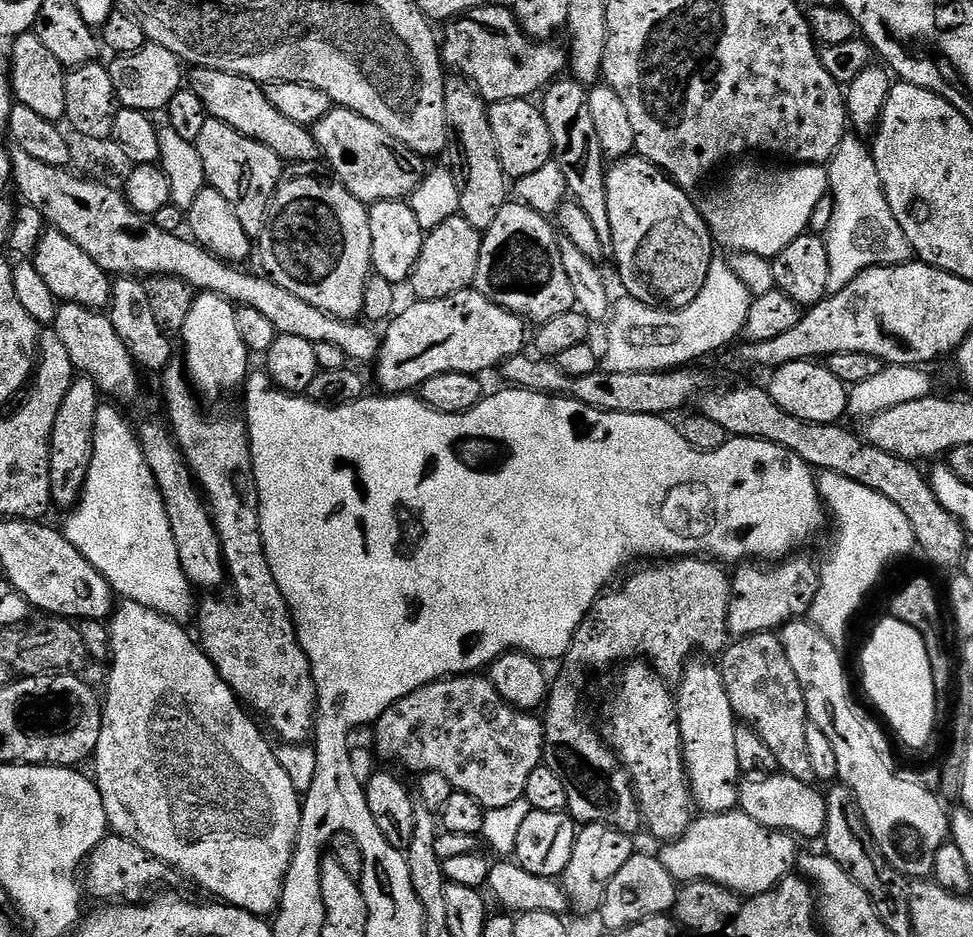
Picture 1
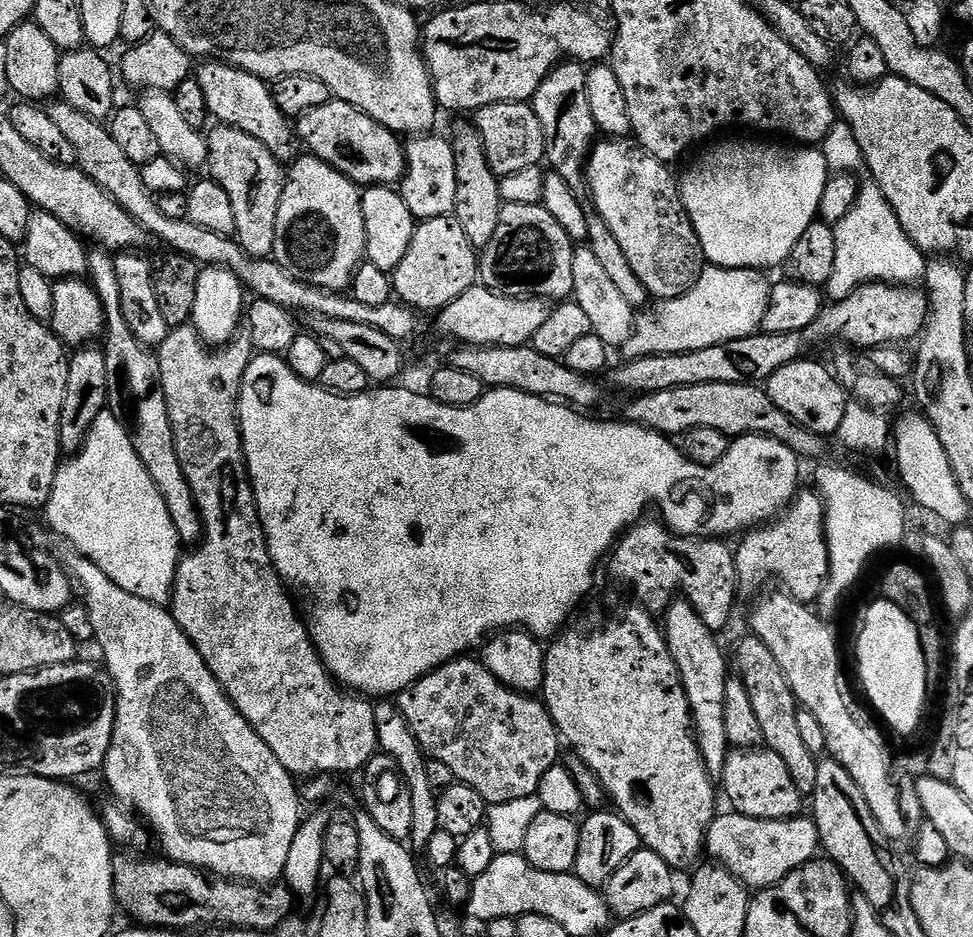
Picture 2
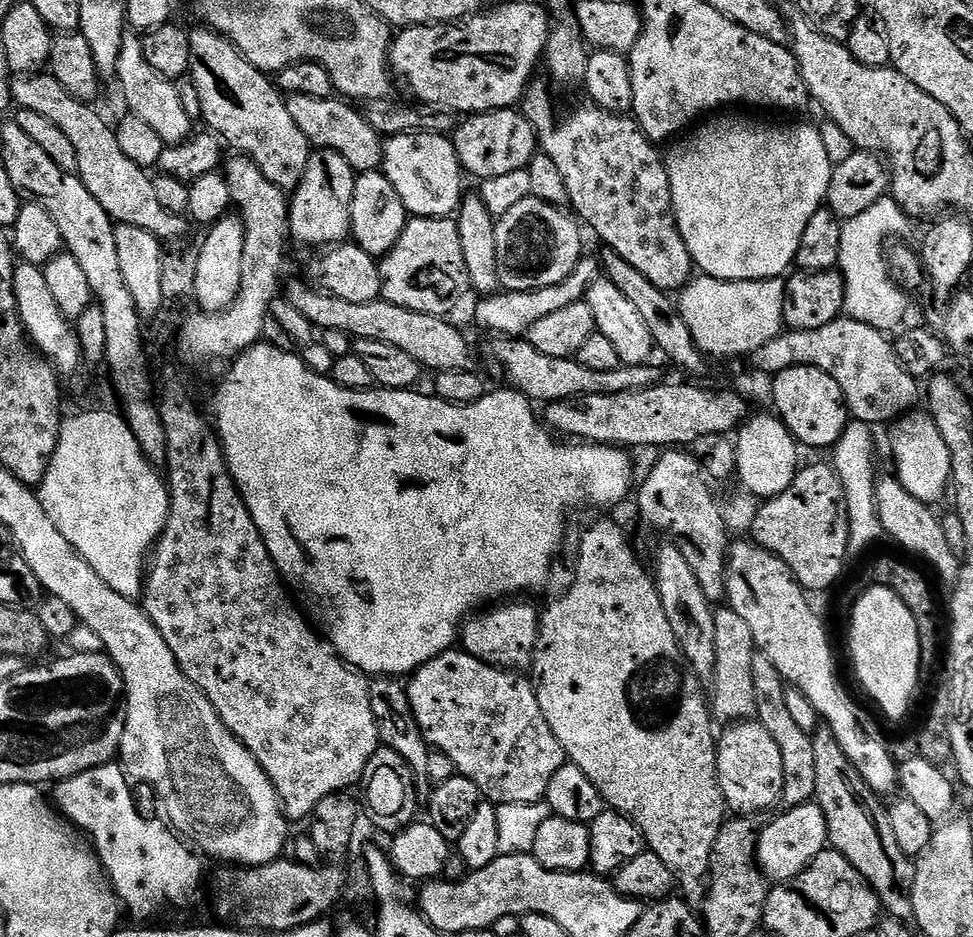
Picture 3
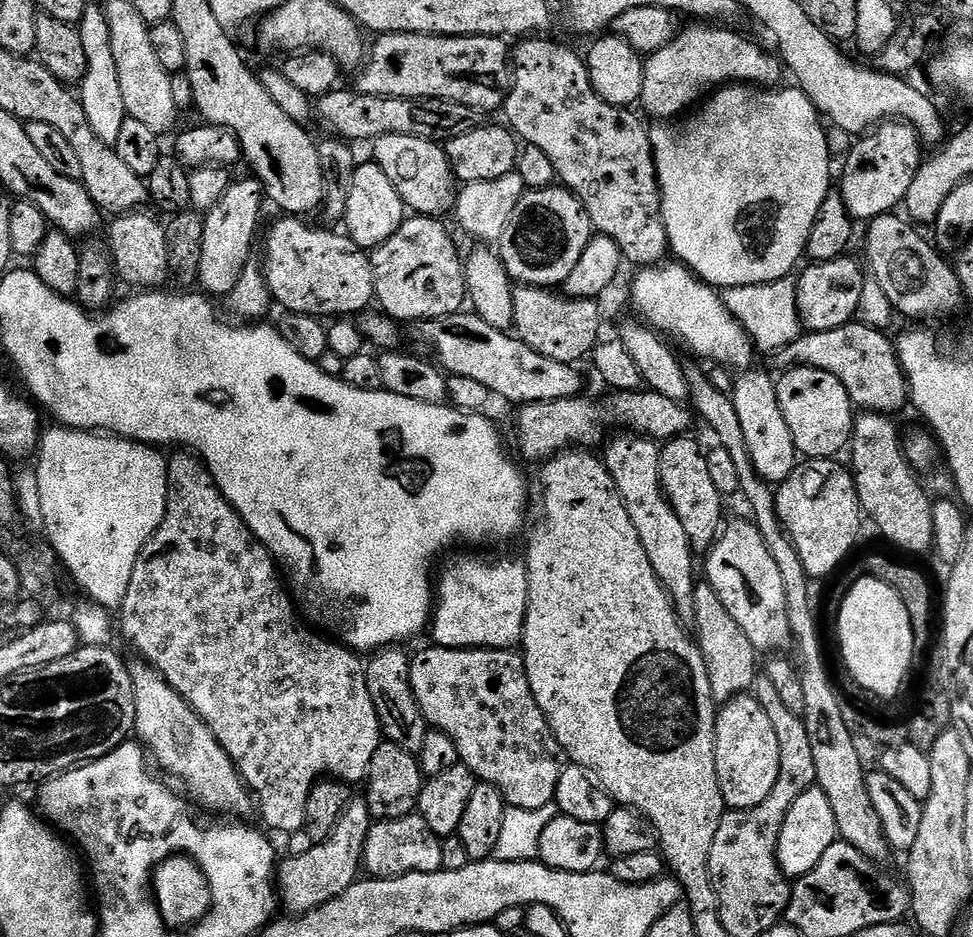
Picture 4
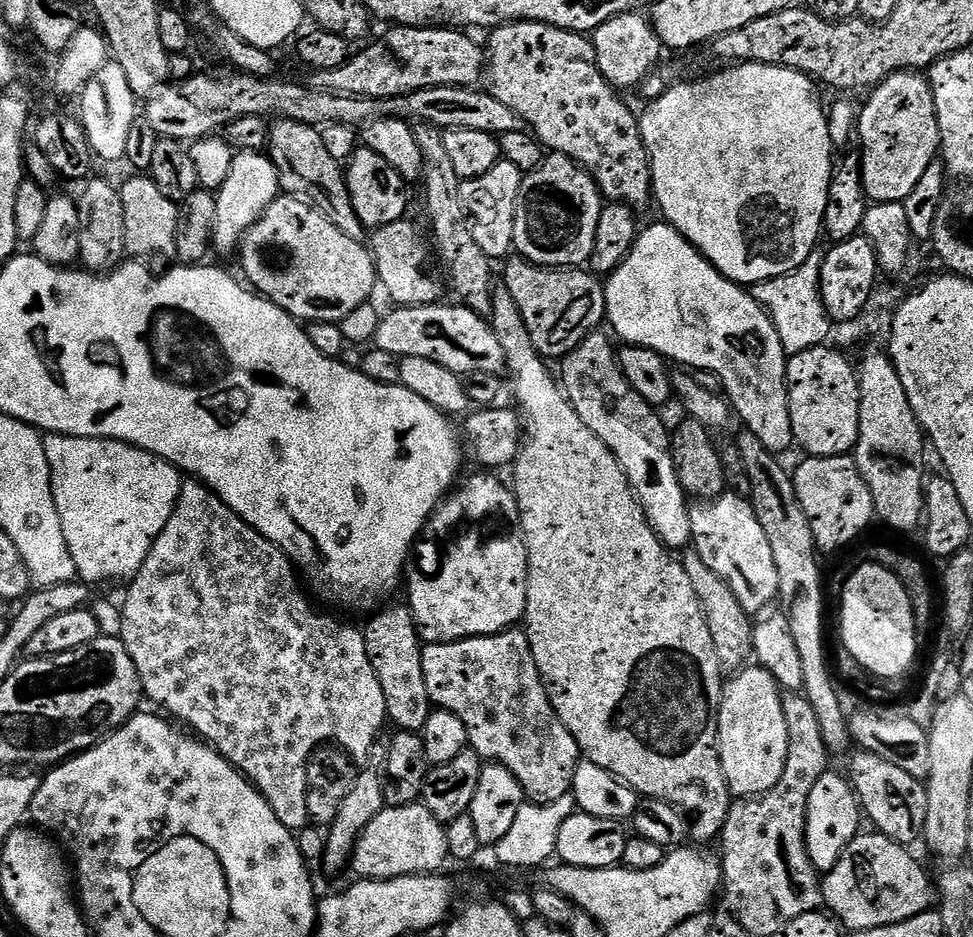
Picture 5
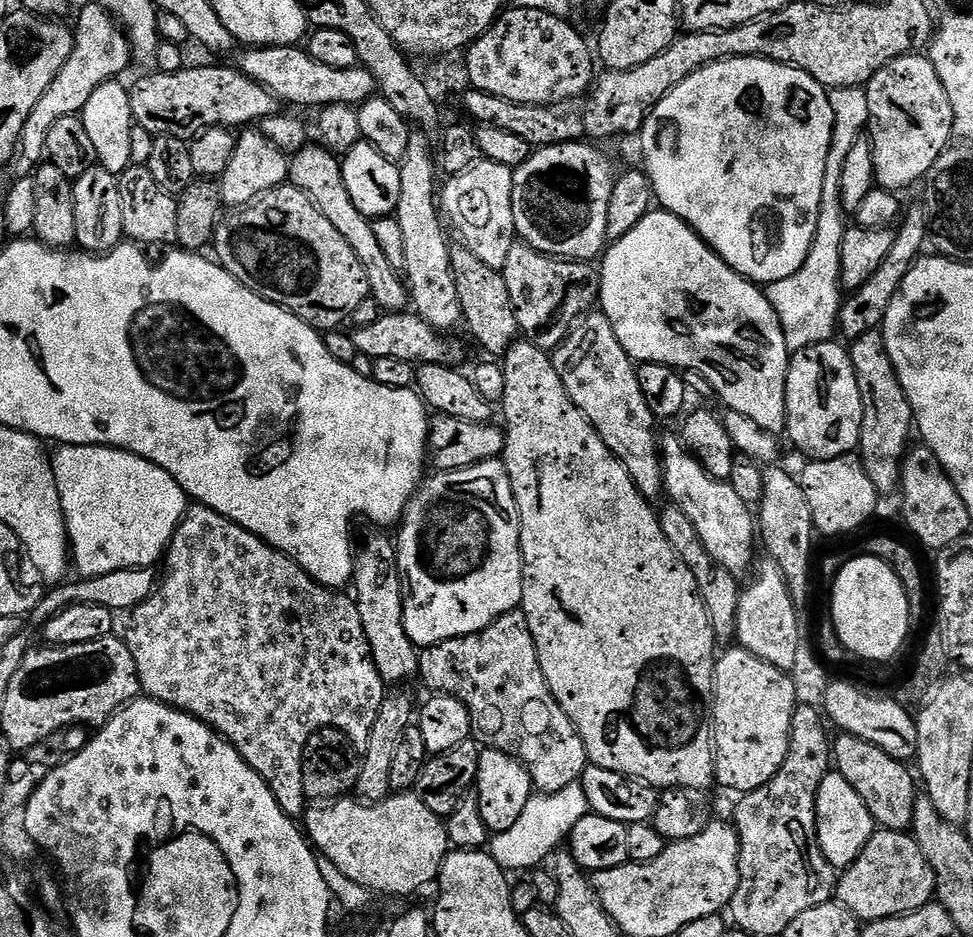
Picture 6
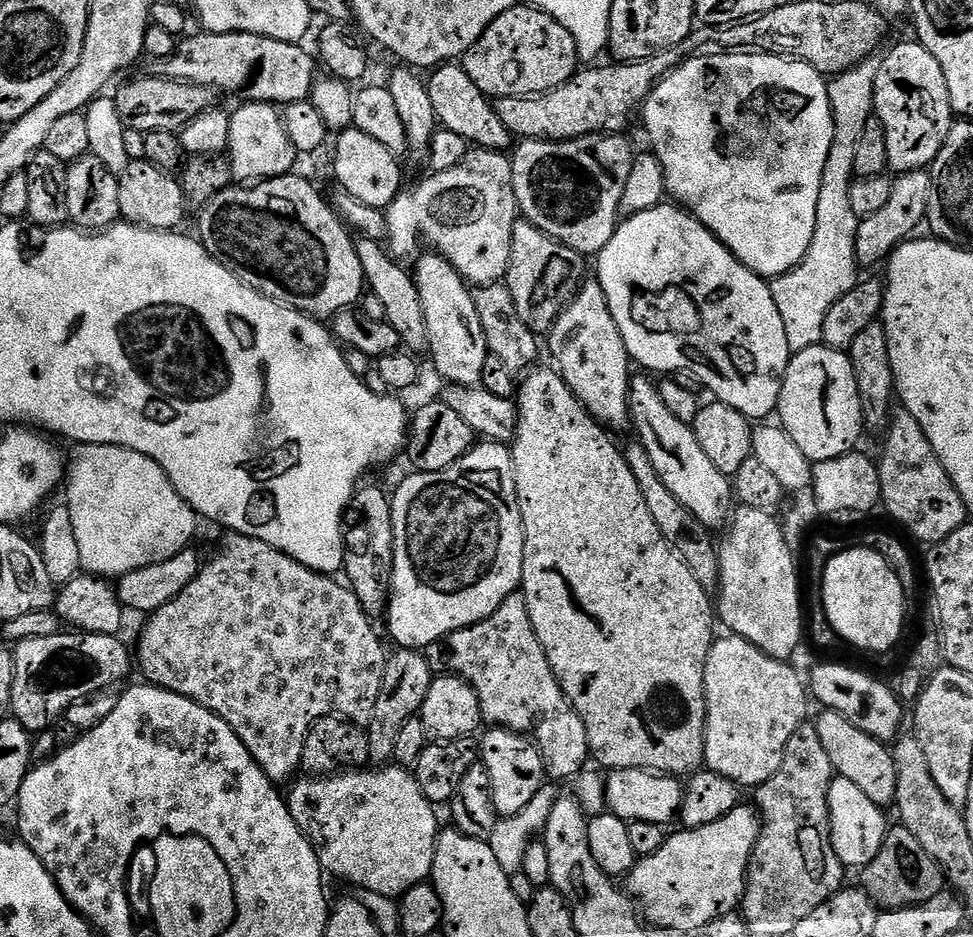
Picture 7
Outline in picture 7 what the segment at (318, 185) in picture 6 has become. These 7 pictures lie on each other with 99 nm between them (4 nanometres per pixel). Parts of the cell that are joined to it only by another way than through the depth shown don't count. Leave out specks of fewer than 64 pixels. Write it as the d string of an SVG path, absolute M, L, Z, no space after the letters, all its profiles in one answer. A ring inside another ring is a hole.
M357 239L356 249L358 250L358 262L362 262L367 291L373 292L382 301L382 307L386 310L384 320L390 326L394 326L394 330L398 330L401 345L413 354L427 353L426 318L422 311L422 298L418 294L415 275L409 269L407 272L400 265L403 263L393 256L379 239Z

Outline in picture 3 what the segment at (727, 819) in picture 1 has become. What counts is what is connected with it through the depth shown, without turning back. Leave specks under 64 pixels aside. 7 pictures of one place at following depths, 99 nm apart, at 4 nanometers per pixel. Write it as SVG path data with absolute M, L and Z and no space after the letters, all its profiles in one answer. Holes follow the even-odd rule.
M815 802L800 804L781 813L777 820L759 829L756 841L756 863L772 882L783 882L803 872L819 852L825 851L828 844L826 818Z

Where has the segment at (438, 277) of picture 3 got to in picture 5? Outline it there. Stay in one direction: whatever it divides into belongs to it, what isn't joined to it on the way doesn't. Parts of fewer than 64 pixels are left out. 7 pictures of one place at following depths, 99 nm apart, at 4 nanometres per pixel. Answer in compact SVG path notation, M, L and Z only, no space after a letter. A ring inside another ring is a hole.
M405 218L375 229L371 233L372 244L370 243L379 287L388 291L393 305L405 308L413 308L419 304L435 304L441 299L439 282L424 273L424 240L410 220Z

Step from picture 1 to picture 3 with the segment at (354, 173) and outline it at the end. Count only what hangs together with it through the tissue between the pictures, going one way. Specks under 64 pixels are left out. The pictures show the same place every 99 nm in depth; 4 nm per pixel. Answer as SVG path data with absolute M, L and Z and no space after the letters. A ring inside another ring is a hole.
M287 97L290 118L298 122L298 130L306 134L313 149L334 150L350 162L352 171L375 172L384 163L384 140L373 130L363 111L355 112L353 105L344 98Z

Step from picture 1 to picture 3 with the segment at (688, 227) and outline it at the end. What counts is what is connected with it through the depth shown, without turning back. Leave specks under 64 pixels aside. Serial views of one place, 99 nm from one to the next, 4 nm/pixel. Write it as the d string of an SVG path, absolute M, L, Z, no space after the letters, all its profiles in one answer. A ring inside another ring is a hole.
M536 82L529 87L524 93L522 111L524 117L536 128L539 147L550 158L554 158L554 162L558 162L558 170L562 170L562 178L566 178L571 207L576 207L575 215L596 231L596 236L602 243L608 244L604 246L630 262L630 266L634 266L638 274L646 274L655 288L661 288L665 294L683 289L693 279L694 265L680 227L676 224L676 216L672 213L668 165L662 152L656 149L659 147L641 130L631 115L607 112L591 102L585 102L565 120L559 120L556 108L552 105L552 96L548 93L549 85L545 84Z

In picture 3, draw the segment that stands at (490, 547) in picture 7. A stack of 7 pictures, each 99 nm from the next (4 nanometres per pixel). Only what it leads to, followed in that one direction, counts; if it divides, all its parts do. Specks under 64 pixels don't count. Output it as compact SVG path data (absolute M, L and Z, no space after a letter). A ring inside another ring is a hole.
M500 602L487 610L477 611L463 625L458 637L463 651L495 668L531 669L532 660L536 657L536 643L540 637L541 613L538 608L536 612L532 604L516 603L520 602Z

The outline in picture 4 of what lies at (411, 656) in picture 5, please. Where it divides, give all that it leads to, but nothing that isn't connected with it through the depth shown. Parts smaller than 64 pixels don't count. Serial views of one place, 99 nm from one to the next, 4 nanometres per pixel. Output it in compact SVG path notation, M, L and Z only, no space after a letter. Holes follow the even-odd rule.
M389 646L379 649L379 651L373 655L376 657L374 657L372 661L369 659L366 664L368 669L368 685L370 686L373 696L375 696L378 701L383 735L387 737L391 743L401 744L404 748L409 750L418 750L430 730L430 725L428 721L425 720L424 712L420 708L420 703L416 700L416 692L412 689L410 656L409 653L404 653L404 650L405 649L400 646Z

